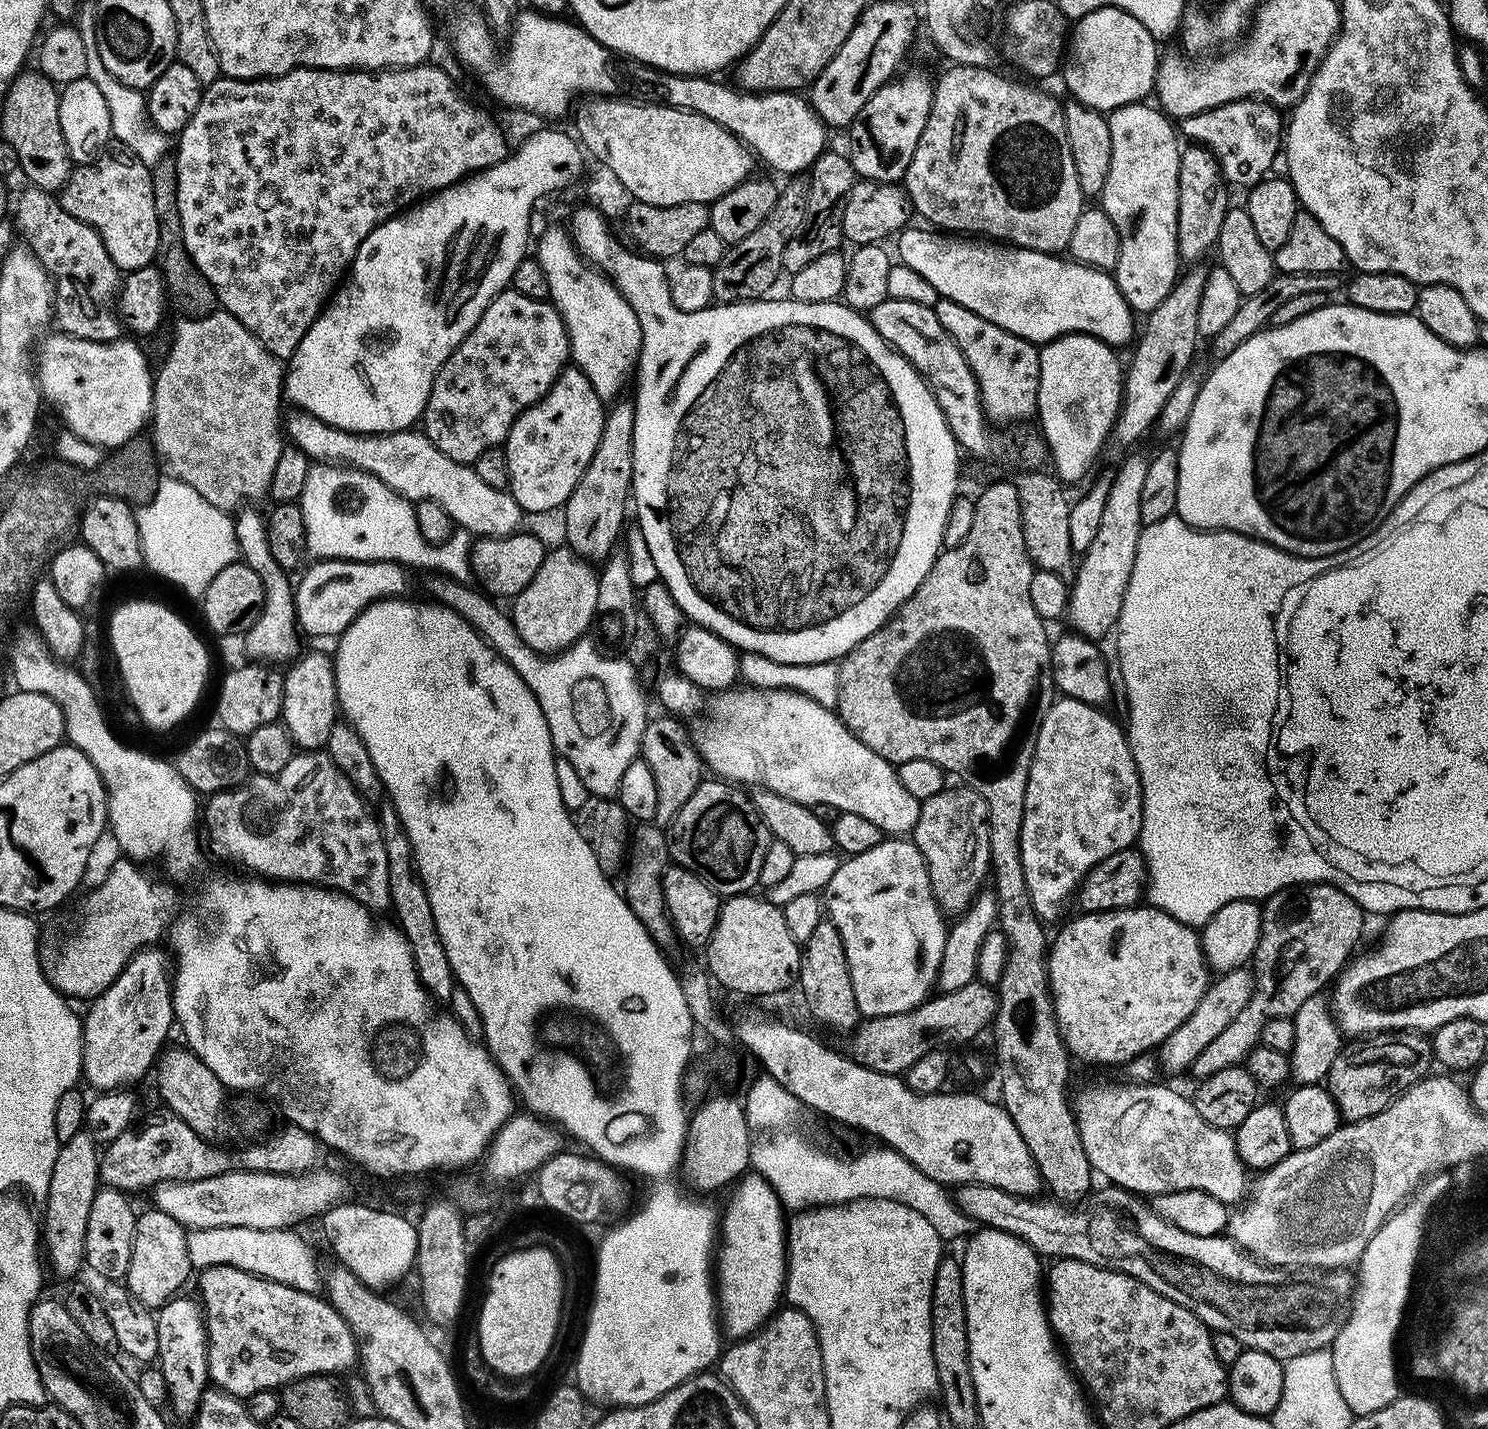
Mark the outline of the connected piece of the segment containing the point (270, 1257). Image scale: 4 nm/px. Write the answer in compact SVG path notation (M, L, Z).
M252 1227L230 1229L230 1242L214 1242L214 1248L192 1248L190 1258L195 1269L203 1270L211 1265L230 1265L246 1270L267 1280L282 1282L294 1289L302 1289L315 1295L325 1285L324 1272L320 1270L313 1248L293 1229L254 1230Z

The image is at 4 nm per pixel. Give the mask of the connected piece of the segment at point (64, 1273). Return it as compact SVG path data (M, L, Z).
M81 1130L72 1138L63 1141L56 1153L50 1190L44 1197L46 1208L42 1212L42 1244L46 1249L49 1269L60 1278L74 1277L83 1269L86 1244L86 1227L90 1209L100 1189L100 1148L91 1133Z

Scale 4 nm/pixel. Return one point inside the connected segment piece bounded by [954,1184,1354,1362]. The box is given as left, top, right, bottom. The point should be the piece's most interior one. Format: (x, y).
(1269, 1311)

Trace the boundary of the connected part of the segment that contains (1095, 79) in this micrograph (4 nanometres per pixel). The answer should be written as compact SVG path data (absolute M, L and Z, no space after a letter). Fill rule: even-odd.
M1099 8L1090 14L1079 17L1071 25L1070 35L1066 40L1066 55L1062 60L1062 75L1064 84L1069 88L1071 99L1077 100L1088 108L1095 108L1105 114L1115 113L1117 110L1136 106L1145 99L1144 96L1156 87L1156 65L1158 51L1156 52L1157 37L1152 35L1138 18L1126 14L1121 8Z

